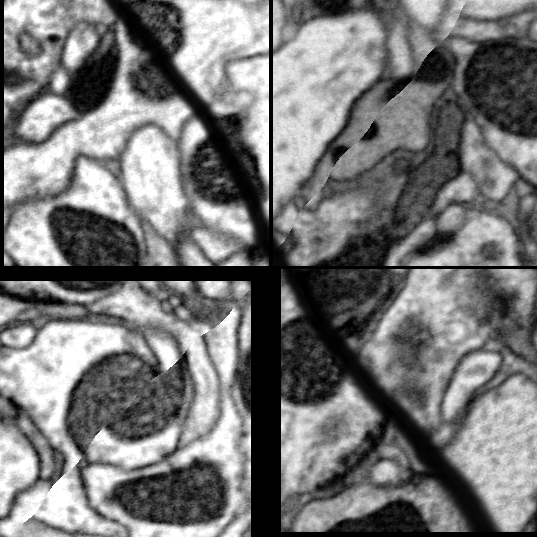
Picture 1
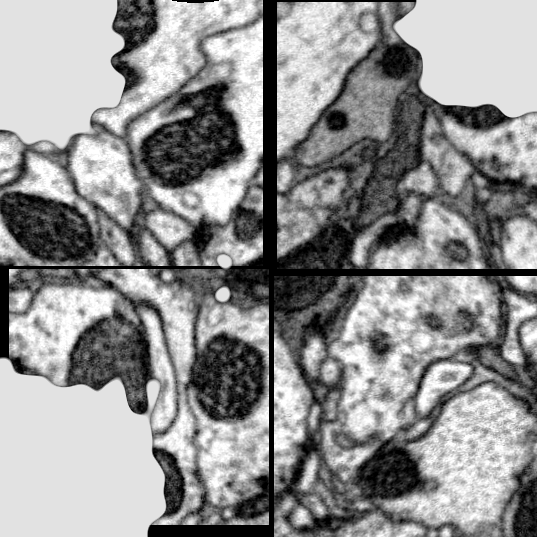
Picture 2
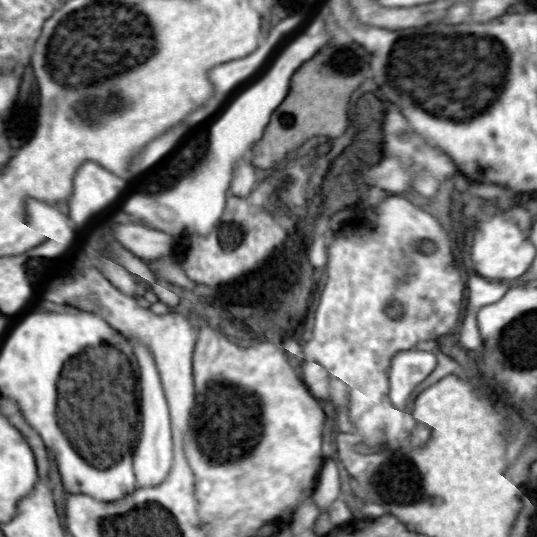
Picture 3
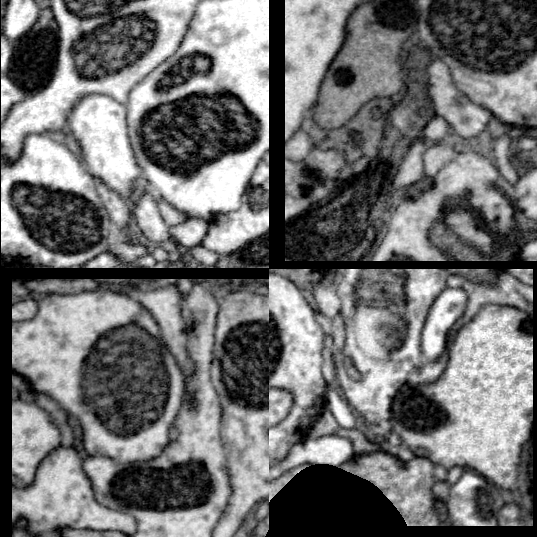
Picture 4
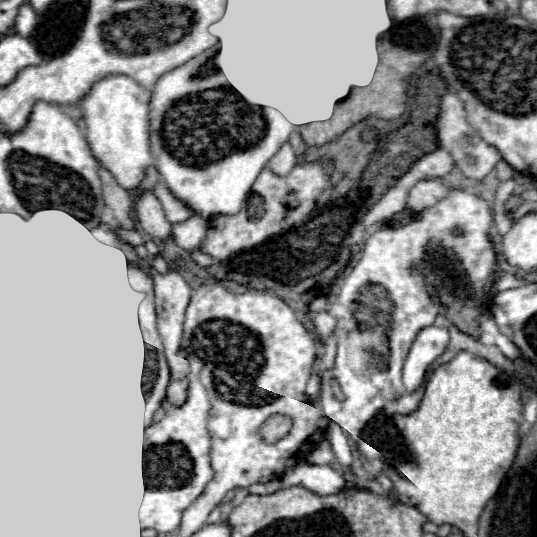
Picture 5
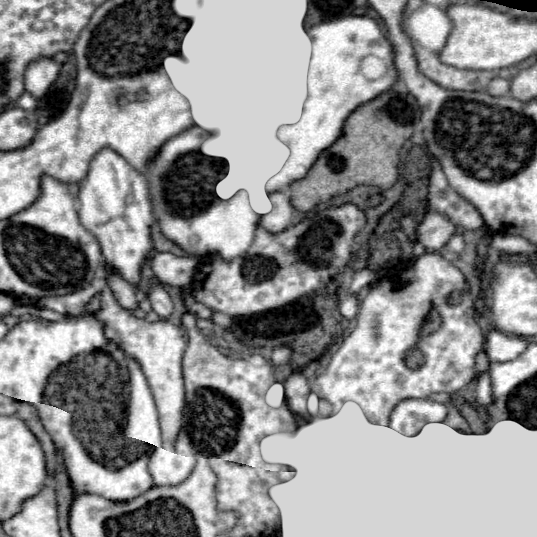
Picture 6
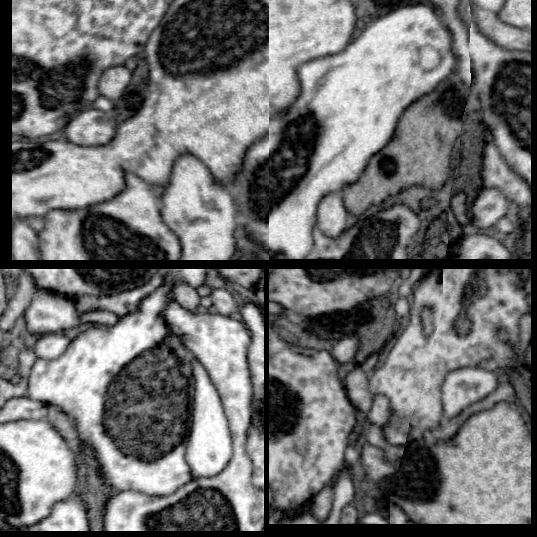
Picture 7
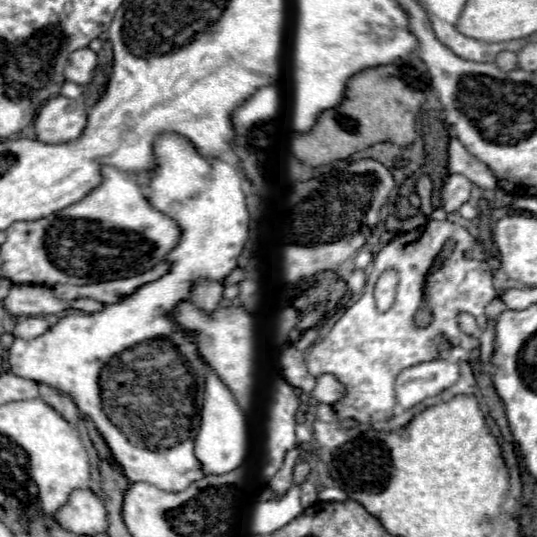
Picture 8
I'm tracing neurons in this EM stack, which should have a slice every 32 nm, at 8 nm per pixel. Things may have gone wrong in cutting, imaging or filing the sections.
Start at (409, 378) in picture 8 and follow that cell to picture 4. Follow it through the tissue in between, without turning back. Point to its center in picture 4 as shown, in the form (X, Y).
(450, 307)

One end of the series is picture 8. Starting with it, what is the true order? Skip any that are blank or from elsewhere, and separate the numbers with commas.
8, 7, 6, 3, 2, 1, 5, 4

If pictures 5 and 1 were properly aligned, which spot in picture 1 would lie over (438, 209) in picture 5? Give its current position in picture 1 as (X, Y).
(466, 233)

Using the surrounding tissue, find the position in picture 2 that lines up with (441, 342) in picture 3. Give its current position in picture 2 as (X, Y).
(482, 355)

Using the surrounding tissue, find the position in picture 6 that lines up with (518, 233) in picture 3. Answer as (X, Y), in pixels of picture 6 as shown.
(536, 288)

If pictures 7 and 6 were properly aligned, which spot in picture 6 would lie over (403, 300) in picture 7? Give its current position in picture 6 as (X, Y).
(348, 304)

